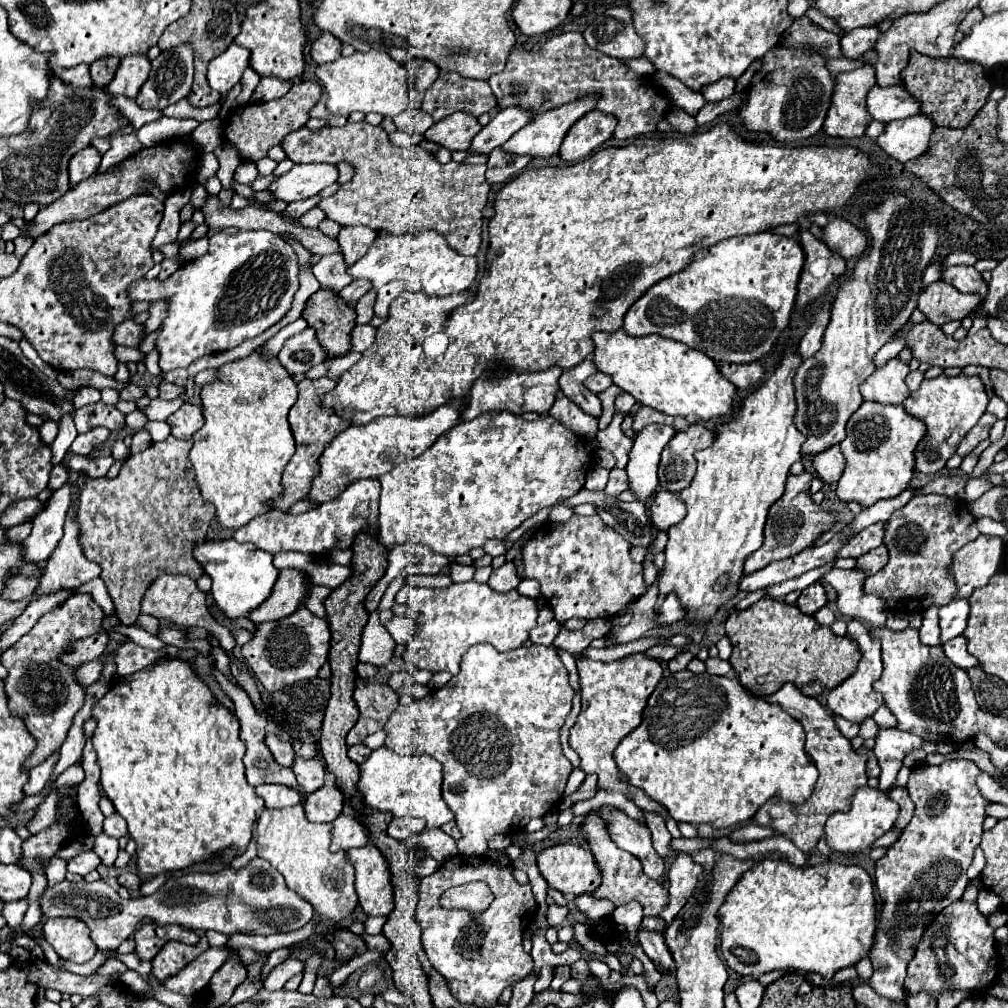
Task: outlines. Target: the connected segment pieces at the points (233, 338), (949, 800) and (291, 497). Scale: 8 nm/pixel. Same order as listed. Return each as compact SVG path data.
M220 231L220 233L214 233L214 235L210 237L210 249L208 249L206 255L202 255L202 257L198 257L198 259L192 259L192 261L186 261L186 263L184 263L182 267L178 267L166 281L160 281L160 279L156 277L156 279L152 279L152 281L140 279L140 281L130 283L130 287L128 287L128 297L130 297L130 301L156 303L156 301L164 299L164 301L168 303L168 305L166 305L168 315L166 315L166 319L162 321L162 325L160 325L160 329L158 329L158 339L156 339L156 345L154 345L154 349L156 349L158 355L160 355L160 371L166 373L166 371L172 371L172 369L178 369L178 367L184 367L184 369L186 369L186 367L190 367L196 359L200 359L200 357L204 357L204 355L228 351L228 349L232 349L232 347L238 347L242 341L252 339L252 337L264 333L268 327L276 325L276 323L290 311L290 307L292 307L292 297L294 297L296 291L298 291L298 255L294 253L294 249L292 249L290 243L284 243L282 237L276 237L274 233L268 233L268 231L238 231L236 235L228 235L228 233Z
M954 759L944 761L940 765L918 765L912 769L908 779L908 795L916 805L914 817L900 835L900 839L888 849L888 853L876 861L876 889L882 899L882 911L878 917L874 943L868 951L868 957L874 965L874 975L870 977L870 987L892 1001L906 1001L904 995L904 979L906 979L906 967L910 959L916 953L916 947L926 931L926 927L932 923L932 917L936 917L944 907L958 901L968 885L966 869L972 863L974 849L980 845L982 839L982 823L988 817L986 807L990 801L980 793L976 785L976 777L980 775L980 769L976 763L966 759Z
M322 377L322 379L304 379L298 383L298 401L292 405L290 413L288 413L288 423L296 441L296 453L292 455L292 459L288 461L284 475L282 475L282 497L278 495L270 505L272 509L280 509L280 511L288 511L288 507L294 501L304 499L304 495L308 493L310 481L312 477L316 477L316 469L318 469L318 457L320 453L326 449L328 441L332 441L332 437L336 437L340 431L344 431L346 427L350 427L346 421L340 421L340 417L334 417L332 409L320 409L318 401L322 397L322 393L328 393L328 389L336 387L336 381L330 377Z

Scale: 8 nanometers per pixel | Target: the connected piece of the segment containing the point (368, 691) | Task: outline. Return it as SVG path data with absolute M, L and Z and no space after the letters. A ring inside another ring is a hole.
M358 683L354 691L354 703L360 711L358 723L346 737L346 745L364 741L366 735L376 733L384 727L384 721L398 707L398 693L386 683Z

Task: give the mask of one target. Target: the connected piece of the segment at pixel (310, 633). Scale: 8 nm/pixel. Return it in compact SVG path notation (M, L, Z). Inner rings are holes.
M300 607L290 617L280 621L268 621L256 625L254 637L242 647L244 663L252 669L258 681L268 693L280 691L286 685L292 685L300 679L314 679L318 669L328 661L330 649L330 629L324 619L312 615L306 607Z

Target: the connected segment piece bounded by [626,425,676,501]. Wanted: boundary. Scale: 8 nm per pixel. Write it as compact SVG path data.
M648 425L636 435L626 471L630 477L630 489L640 501L646 501L658 489L656 469L660 453L674 433L676 429L672 425Z

